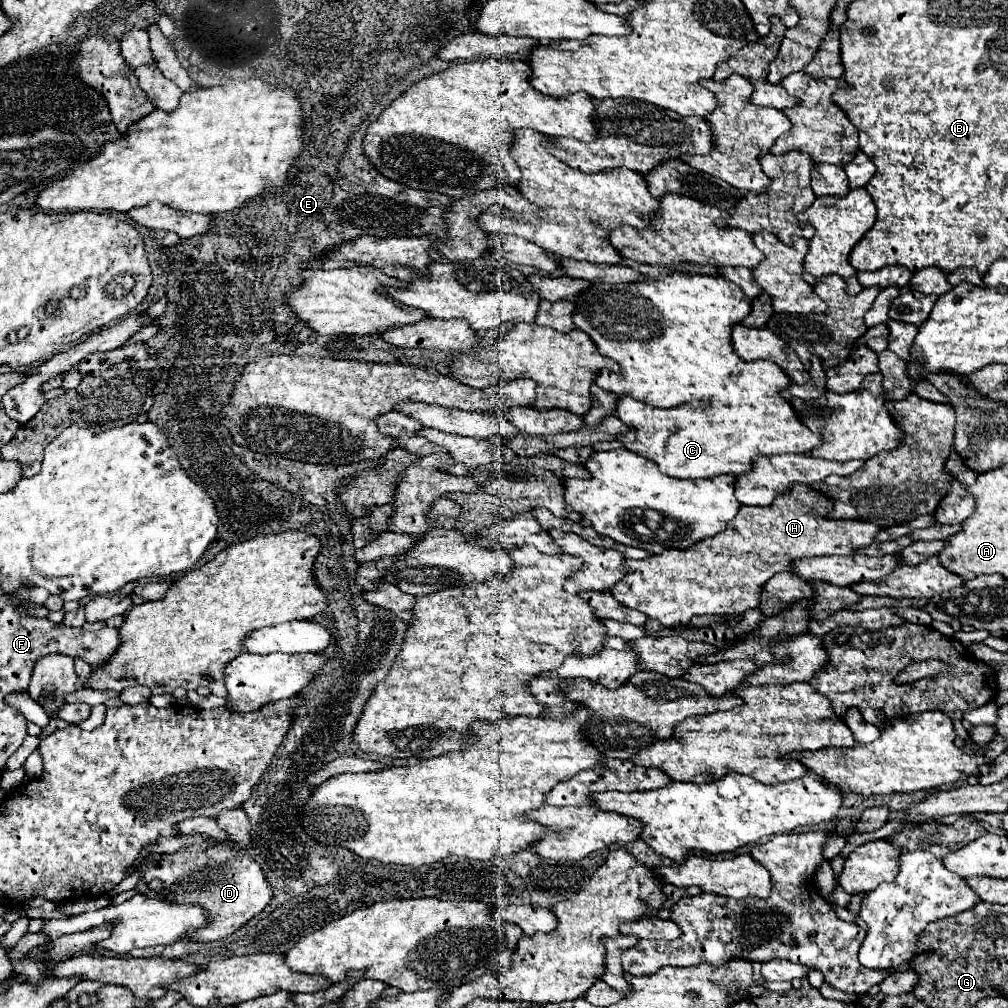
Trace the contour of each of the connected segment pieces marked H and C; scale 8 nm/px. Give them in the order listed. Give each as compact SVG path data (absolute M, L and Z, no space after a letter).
M791 485L787 493L775 497L767 507L749 507L743 505L735 519L727 523L727 527L715 537L705 537L687 549L665 549L659 555L649 555L647 559L625 559L629 571L625 577L613 585L611 595L625 607L637 609L645 613L649 619L659 621L663 627L687 625L695 615L741 615L747 609L757 609L761 587L775 573L787 571L791 561L799 557L815 557L815 555L853 555L859 547L867 547L873 543L877 533L877 525L865 521L835 521L829 519L831 501L823 497L823 493L813 491L807 485Z
M749 361L749 363L743 363L731 377L731 385L727 385L721 393L709 397L709 399L699 399L699 401L689 401L685 405L679 405L679 407L669 407L669 409L659 409L659 407L653 407L653 405L647 405L647 403L639 403L635 401L633 397L621 397L617 399L617 417L629 427L629 431L625 435L619 435L617 439L623 443L625 449L633 451L633 453L639 453L641 457L647 457L649 461L657 463L665 475L669 477L675 477L675 479L699 479L699 477L715 477L719 473L733 473L733 475L739 475L739 473L745 473L749 467L751 467L751 457L753 455L781 455L781 453L809 453L811 447L815 445L821 445L823 439L815 433L811 433L805 425L799 425L797 417L795 417L795 411L791 409L791 405L781 397L781 391L789 385L787 377L783 377L783 373L779 373L779 367L771 361Z

